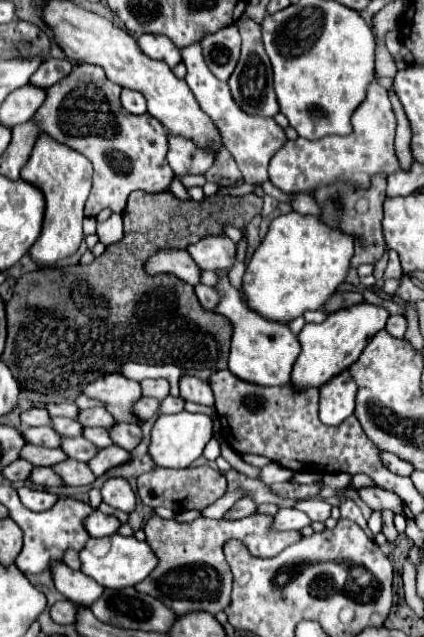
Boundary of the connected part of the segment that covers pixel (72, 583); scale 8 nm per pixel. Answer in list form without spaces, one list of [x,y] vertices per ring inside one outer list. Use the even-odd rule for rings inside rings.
[[[54,563],[52,577],[54,577],[56,589],[66,599],[82,607],[90,607],[104,593],[104,587],[94,583],[94,579],[86,577],[82,571],[72,571],[64,563]]]

